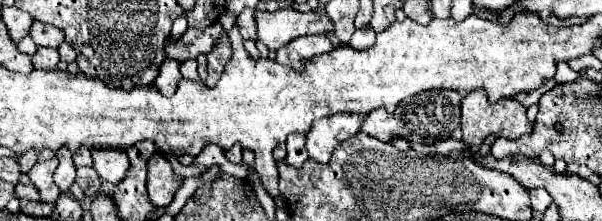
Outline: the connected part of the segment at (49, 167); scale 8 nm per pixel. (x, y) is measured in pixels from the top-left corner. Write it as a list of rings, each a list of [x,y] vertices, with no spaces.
[[[51,157],[47,161],[37,161],[33,165],[33,169],[27,173],[31,183],[37,187],[41,201],[45,201],[45,203],[55,203],[59,193],[61,193],[59,187],[55,187],[55,183],[53,183],[55,169],[57,169],[57,159]]]

